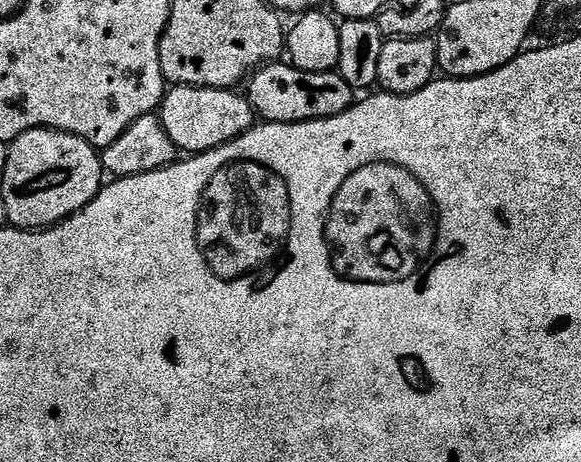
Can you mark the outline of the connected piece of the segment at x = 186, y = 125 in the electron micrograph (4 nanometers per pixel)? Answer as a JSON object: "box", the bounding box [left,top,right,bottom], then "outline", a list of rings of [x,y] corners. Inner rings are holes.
{"box":[157,85,256,156],"outline":[[[171,85],[157,115],[172,144],[176,144],[178,151],[186,156],[203,154],[223,146],[225,142],[247,134],[256,122],[254,109],[245,93],[234,88],[217,90],[211,86]]]}

